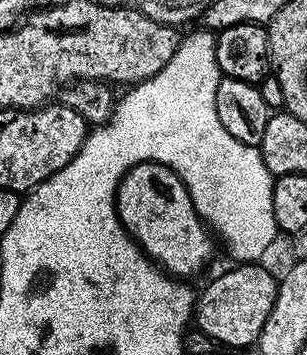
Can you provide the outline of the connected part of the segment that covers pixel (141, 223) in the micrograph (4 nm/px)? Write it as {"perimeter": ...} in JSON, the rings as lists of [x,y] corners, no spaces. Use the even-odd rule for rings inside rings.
{"perimeter":[[[138,163],[124,174],[120,188],[116,190],[116,211],[120,214],[122,225],[136,240],[144,254],[173,277],[196,275],[212,259],[212,239],[209,228],[200,219],[191,203],[190,193],[184,182],[163,163]]]}

